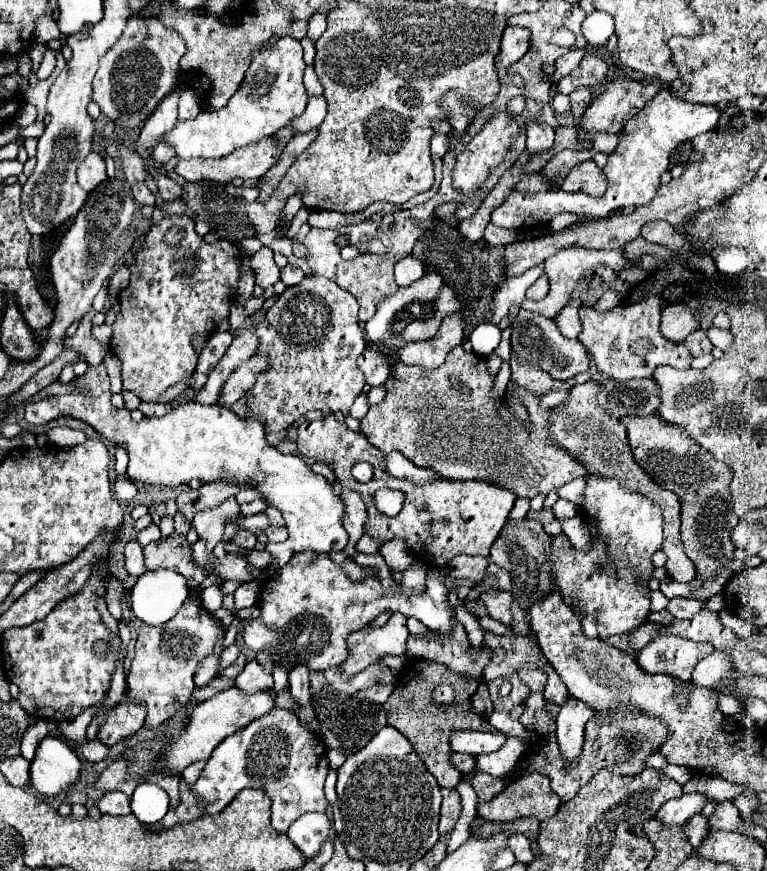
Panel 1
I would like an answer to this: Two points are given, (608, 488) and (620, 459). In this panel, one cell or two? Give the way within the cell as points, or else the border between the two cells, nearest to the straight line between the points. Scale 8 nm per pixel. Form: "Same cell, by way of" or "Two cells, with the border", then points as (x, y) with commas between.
Two cells, with the border (586, 476), (616, 479), (625, 489), (630, 489), (647, 496), (647, 499), (659, 505), (664, 517), (664, 541), (661, 548)

